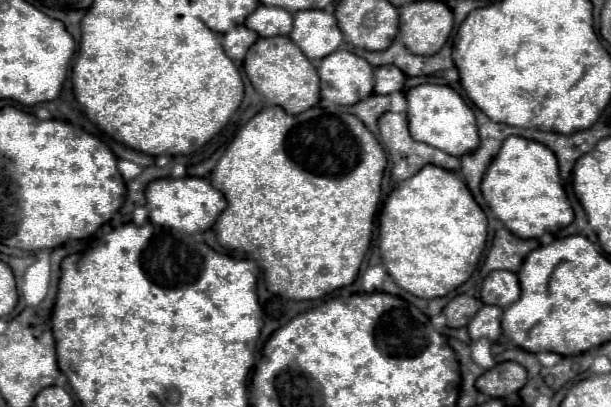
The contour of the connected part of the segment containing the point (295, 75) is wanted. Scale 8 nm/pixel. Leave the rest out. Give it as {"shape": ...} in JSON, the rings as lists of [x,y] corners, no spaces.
{"shape":[[[272,36],[258,38],[254,46],[248,50],[244,60],[244,72],[250,78],[256,92],[262,94],[266,104],[282,106],[288,114],[300,114],[320,102],[320,84],[318,72],[312,62],[294,46],[288,36]]]}

